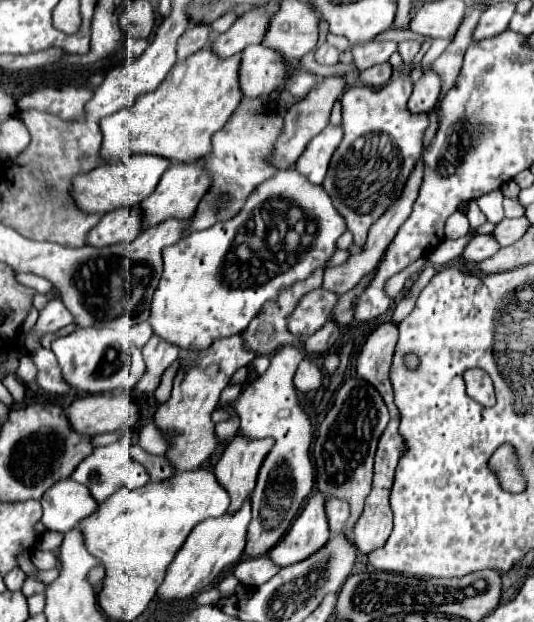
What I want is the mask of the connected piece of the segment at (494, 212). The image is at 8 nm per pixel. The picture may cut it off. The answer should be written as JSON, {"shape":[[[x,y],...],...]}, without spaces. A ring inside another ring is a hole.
{"shape":[[[490,191],[490,193],[486,193],[486,195],[482,195],[482,197],[476,199],[476,203],[480,205],[482,213],[486,215],[486,219],[488,219],[490,223],[498,223],[498,221],[504,219],[502,199],[504,199],[504,197],[502,197],[500,191]]]}

